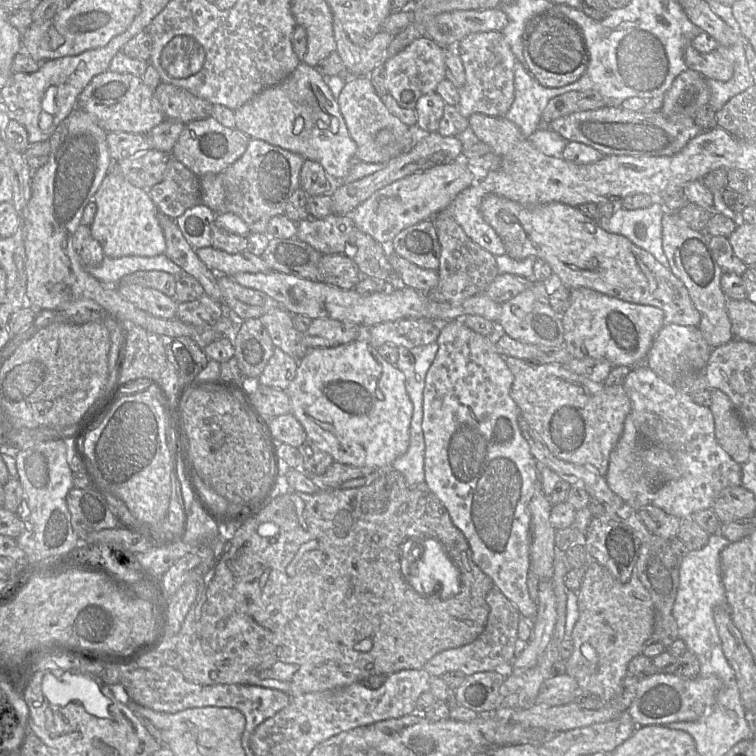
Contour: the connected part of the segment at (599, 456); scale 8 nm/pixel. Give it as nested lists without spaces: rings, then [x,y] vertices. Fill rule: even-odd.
[[[514,357],[505,359],[514,376],[510,394],[519,408],[520,416],[529,423],[549,451],[561,460],[584,465],[605,477],[610,453],[622,434],[626,417],[631,412],[631,402],[623,385],[608,386],[604,382],[593,382],[562,364],[534,364]]]

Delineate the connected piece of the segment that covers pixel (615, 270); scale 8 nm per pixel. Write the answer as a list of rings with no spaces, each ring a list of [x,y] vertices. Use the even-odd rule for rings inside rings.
[[[487,194],[482,199],[480,211],[503,241],[507,255],[518,261],[530,256],[545,260],[568,289],[590,288],[626,302],[659,308],[663,311],[665,324],[699,325],[700,314],[686,287],[668,267],[628,238],[605,231],[578,207],[558,202],[530,207]],[[501,212],[510,216],[510,222],[502,219]]]

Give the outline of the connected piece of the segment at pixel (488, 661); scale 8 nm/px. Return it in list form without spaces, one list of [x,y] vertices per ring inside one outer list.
[[[496,587],[489,591],[486,602],[490,607],[490,612],[482,634],[467,645],[444,650],[429,659],[424,664],[423,669],[431,676],[441,677],[451,671],[461,671],[466,676],[477,672],[510,671],[510,665],[521,646],[518,638],[518,625],[521,614],[518,608]]]

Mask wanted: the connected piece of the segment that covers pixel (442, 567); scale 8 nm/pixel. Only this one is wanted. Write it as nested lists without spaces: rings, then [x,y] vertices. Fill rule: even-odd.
[[[434,538],[420,540],[420,548],[411,551],[412,561],[410,564],[410,584],[416,592],[422,595],[439,594],[441,600],[448,600],[459,594],[461,590],[460,571],[447,554],[443,545]]]

